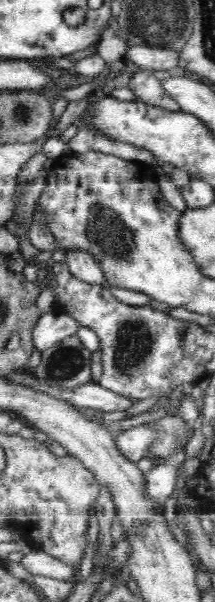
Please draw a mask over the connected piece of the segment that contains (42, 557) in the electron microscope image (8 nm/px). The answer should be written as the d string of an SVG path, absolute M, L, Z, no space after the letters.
M41 549L25 554L20 563L33 576L39 575L56 580L70 581L73 576L79 575L79 565L73 568L73 565L66 565Z

